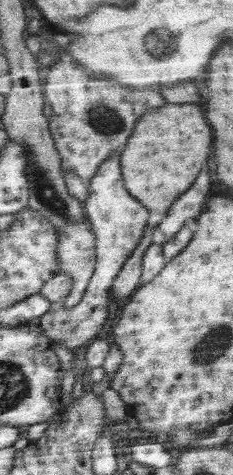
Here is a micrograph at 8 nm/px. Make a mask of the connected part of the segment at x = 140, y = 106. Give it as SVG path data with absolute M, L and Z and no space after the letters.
M63 61L50 67L45 85L41 88L46 103L53 110L48 126L61 156L63 174L73 171L83 182L93 179L102 163L123 149L141 115L167 104L167 98L157 91L137 91L115 81L97 79L81 71L81 67L77 69L75 63Z

